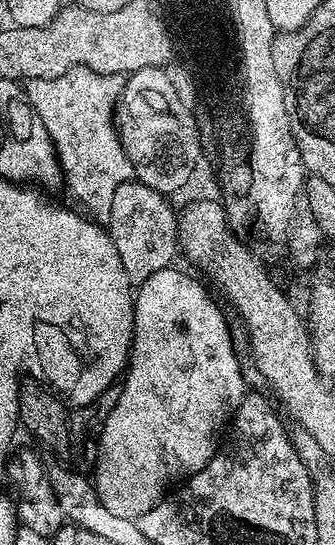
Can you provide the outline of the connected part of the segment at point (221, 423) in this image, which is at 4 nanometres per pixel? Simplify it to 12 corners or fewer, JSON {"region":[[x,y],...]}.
{"region":[[171,266],[135,292],[94,484],[139,520],[246,394],[232,327]]}

